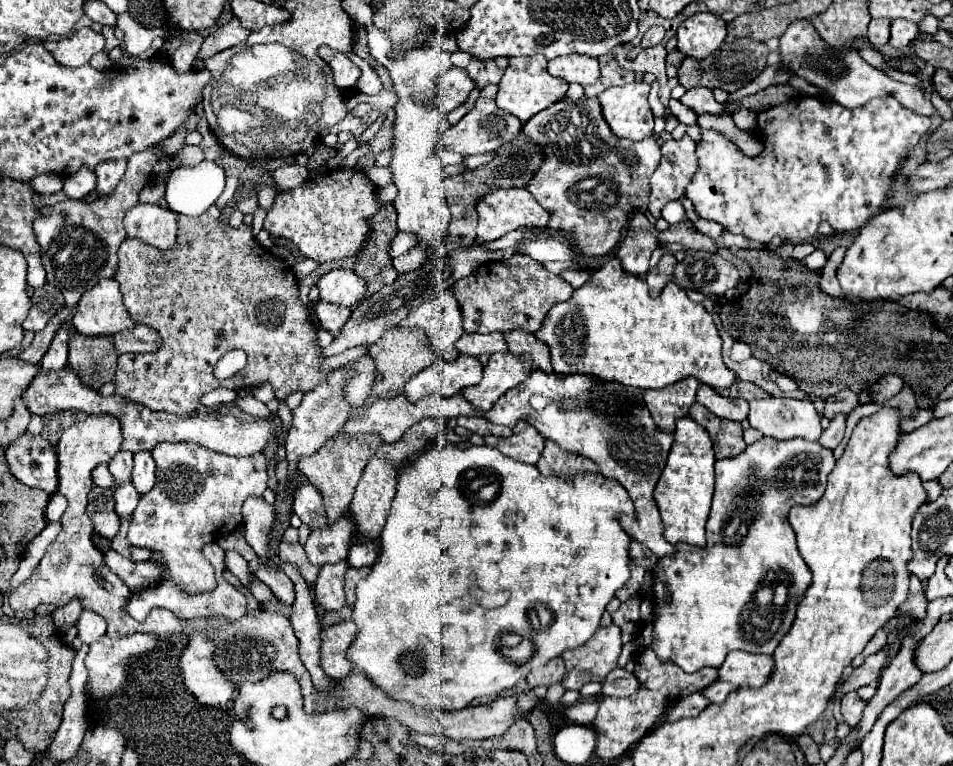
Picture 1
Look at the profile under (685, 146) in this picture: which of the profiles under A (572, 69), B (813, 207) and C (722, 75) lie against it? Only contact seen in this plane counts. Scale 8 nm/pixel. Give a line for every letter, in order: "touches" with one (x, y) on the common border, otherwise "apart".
A: apart
B: touches (695, 171)
C: apart

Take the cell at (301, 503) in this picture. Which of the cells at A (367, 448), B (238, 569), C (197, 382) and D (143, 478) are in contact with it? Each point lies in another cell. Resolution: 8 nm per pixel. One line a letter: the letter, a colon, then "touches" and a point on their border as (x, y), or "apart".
A: touches (322, 498)
B: apart
C: apart
D: apart

